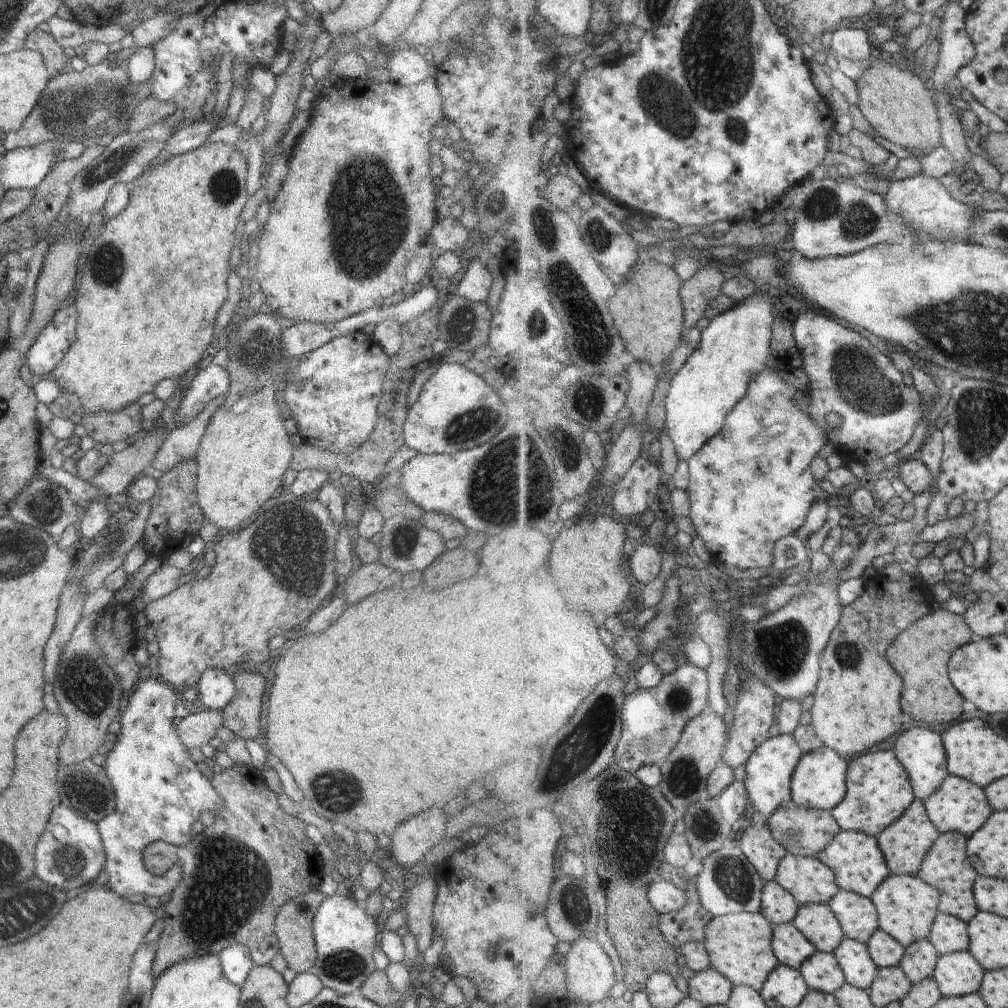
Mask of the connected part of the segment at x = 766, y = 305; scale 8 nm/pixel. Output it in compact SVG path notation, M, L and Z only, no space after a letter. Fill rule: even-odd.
M770 291L767 297L754 296L713 319L703 330L700 348L690 357L689 363L674 375L666 396L665 426L680 459L689 461L724 430L728 415L747 398L752 379L768 366L768 360L772 360L772 328L776 318L776 306L772 300L774 294Z

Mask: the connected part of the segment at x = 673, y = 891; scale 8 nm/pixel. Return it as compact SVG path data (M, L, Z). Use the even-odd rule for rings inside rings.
M658 878L649 888L649 896L656 910L664 913L681 911L688 904L688 894L677 884Z

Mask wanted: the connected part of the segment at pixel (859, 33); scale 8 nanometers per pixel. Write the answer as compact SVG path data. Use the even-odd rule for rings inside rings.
M844 28L834 31L831 49L853 60L872 60L876 56L870 36L864 29Z

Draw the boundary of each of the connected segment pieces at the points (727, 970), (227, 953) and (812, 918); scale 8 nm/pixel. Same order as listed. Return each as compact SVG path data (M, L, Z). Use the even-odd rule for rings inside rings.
M739 912L715 917L708 925L705 943L715 969L723 972L736 987L752 985L762 993L768 977L782 963L773 947L774 939L774 923L764 913Z
M234 944L234 946L224 948L217 955L227 979L240 989L248 973L255 965L251 959L249 948L245 944Z
M830 904L801 905L794 922L820 951L827 953L835 953L848 937Z

